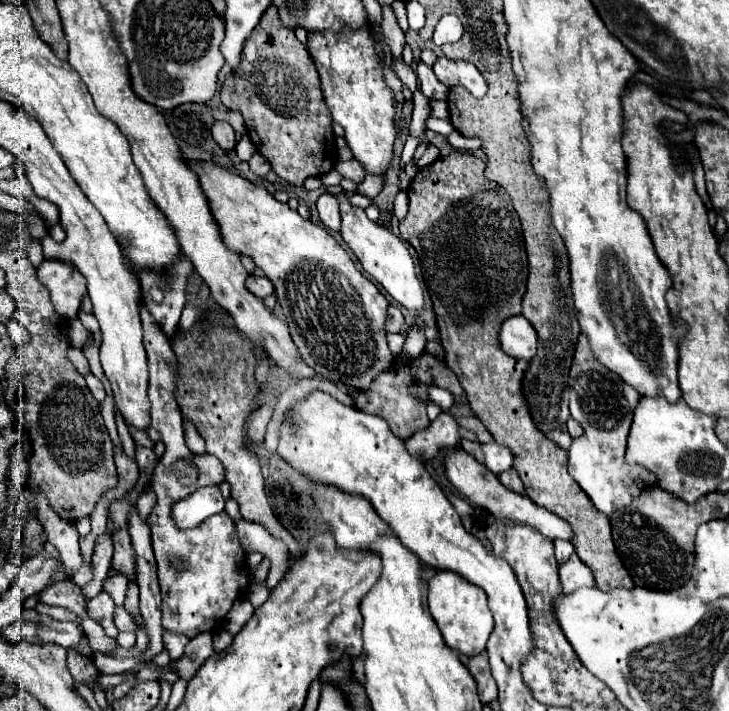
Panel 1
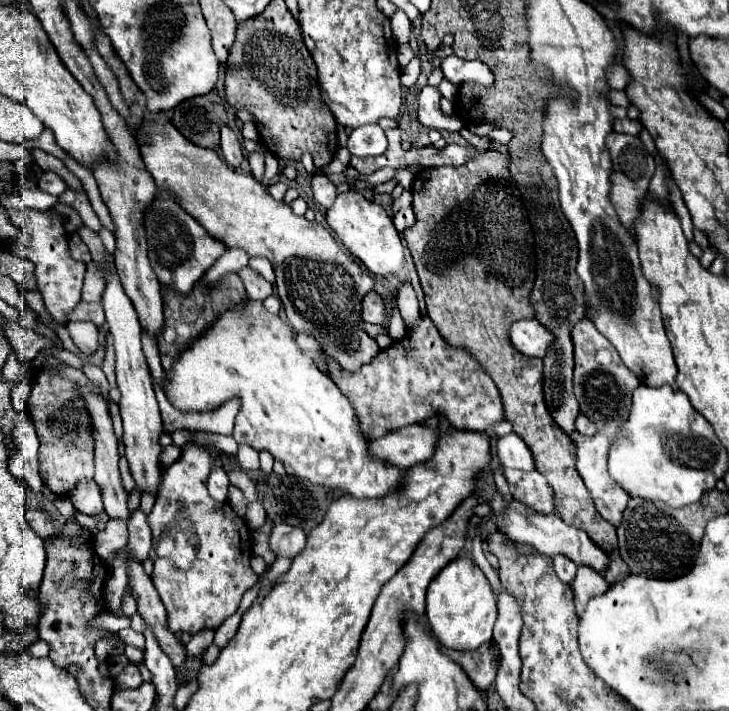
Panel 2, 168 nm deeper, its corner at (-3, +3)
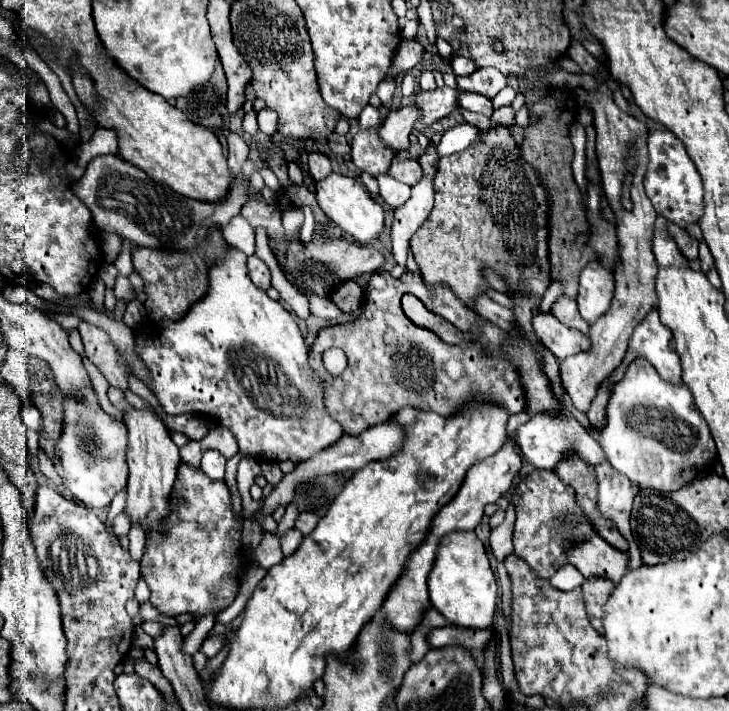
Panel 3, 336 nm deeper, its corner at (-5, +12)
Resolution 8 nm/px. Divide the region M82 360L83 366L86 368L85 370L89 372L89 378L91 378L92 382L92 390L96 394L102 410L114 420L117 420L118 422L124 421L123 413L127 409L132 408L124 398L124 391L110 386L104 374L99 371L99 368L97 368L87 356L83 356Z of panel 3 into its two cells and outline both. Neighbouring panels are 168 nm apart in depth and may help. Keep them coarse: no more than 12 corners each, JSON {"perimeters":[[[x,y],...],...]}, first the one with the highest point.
{"perimeters":[[[83,356],[92,390],[102,410],[118,422],[124,414],[111,404],[110,387],[99,368]],[[110,386],[107,391],[111,404],[124,413],[132,407],[124,391]]]}

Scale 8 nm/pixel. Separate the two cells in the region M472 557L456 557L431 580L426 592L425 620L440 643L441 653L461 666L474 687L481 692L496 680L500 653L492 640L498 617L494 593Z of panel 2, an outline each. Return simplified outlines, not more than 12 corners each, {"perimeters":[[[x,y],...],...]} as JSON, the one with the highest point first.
{"perimeters":[[[472,557],[431,580],[425,620],[445,648],[492,640],[497,594]],[[493,640],[473,650],[440,650],[461,666],[477,690],[496,680]]]}

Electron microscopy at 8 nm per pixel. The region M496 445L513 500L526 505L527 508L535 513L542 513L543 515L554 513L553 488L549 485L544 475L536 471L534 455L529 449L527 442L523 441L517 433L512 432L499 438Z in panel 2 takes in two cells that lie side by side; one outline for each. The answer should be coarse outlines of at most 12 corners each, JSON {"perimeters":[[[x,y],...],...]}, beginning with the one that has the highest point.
{"perimeters":[[[517,433],[496,445],[503,468],[536,470],[533,452]],[[504,468],[513,500],[554,513],[553,488],[539,471]]]}

